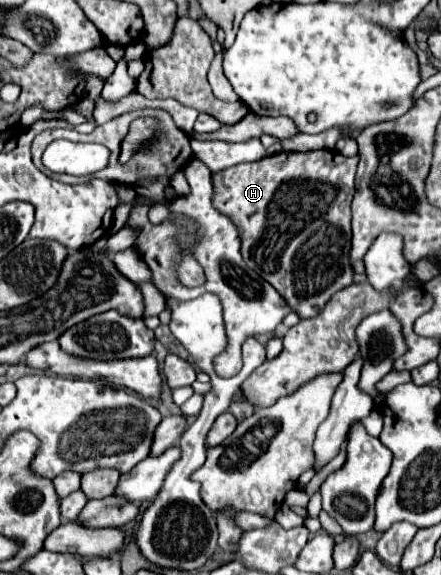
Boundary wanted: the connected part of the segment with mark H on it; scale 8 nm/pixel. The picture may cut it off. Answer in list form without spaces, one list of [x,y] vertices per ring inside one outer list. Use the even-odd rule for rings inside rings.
[[[311,150],[311,152],[279,152],[279,154],[271,154],[271,156],[265,156],[257,162],[245,162],[245,164],[237,164],[237,166],[231,166],[231,168],[225,168],[221,172],[215,172],[213,174],[213,186],[215,186],[215,194],[213,194],[213,206],[223,212],[225,216],[229,216],[233,220],[233,224],[237,226],[239,230],[239,236],[241,236],[241,254],[243,254],[243,260],[247,262],[249,268],[253,268],[259,276],[263,276],[267,282],[271,282],[273,288],[277,288],[277,292],[285,298],[285,302],[301,316],[301,318],[313,318],[317,316],[323,306],[327,304],[327,300],[347,288],[349,284],[353,284],[353,266],[351,266],[351,260],[349,260],[349,246],[351,246],[351,210],[349,210],[349,204],[353,200],[353,194],[355,194],[355,188],[353,188],[353,180],[355,180],[357,165],[359,162],[359,156],[347,158],[341,156],[337,150]],[[335,204],[335,214],[329,214],[329,208]]]

